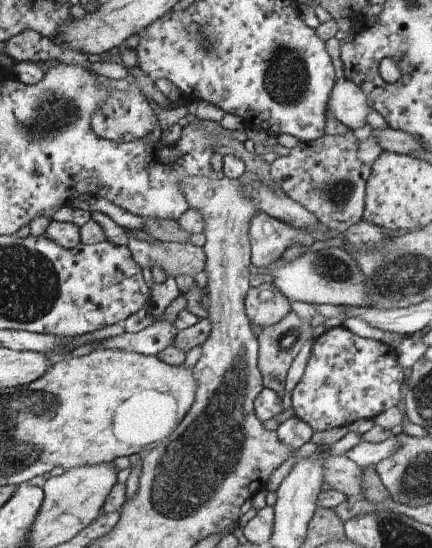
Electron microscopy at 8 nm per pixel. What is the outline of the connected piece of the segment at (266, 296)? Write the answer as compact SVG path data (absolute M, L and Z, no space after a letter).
M269 280L257 288L252 287L245 303L252 324L262 329L279 325L292 312L291 302Z

